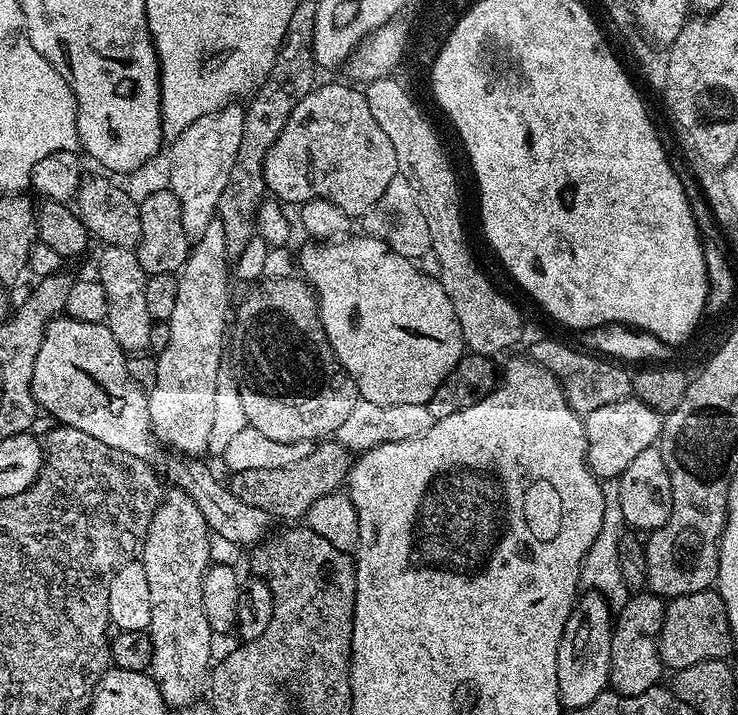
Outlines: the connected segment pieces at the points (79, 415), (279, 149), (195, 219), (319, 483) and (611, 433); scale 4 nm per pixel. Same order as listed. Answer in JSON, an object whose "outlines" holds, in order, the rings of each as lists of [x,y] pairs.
{"outlines":[[[[57,318],[44,331],[42,346],[32,371],[32,397],[39,407],[44,407],[63,427],[82,430],[82,434],[90,434],[90,438],[106,442],[113,453],[116,451],[124,456],[147,461],[158,444],[152,431],[146,392],[126,370],[125,359],[126,353],[118,346],[107,323],[95,324],[75,318]]],[[[351,83],[344,84],[324,84],[313,87],[310,94],[306,94],[306,98],[302,98],[302,102],[298,102],[298,106],[294,106],[294,110],[290,114],[290,118],[286,122],[286,126],[282,130],[282,134],[278,134],[278,138],[274,142],[274,146],[270,146],[270,150],[266,154],[266,162],[264,163],[264,186],[265,189],[275,199],[283,202],[285,205],[297,204],[303,206],[309,202],[321,202],[320,200],[329,200],[336,208],[341,208],[343,215],[348,218],[363,217],[366,210],[370,210],[370,206],[374,206],[374,202],[378,202],[378,198],[382,198],[386,186],[390,186],[390,182],[398,174],[398,158],[394,150],[394,142],[390,142],[390,138],[386,138],[386,130],[382,130],[382,126],[378,126],[378,122],[374,122],[374,114],[370,114],[370,106],[366,102],[363,91],[359,87],[353,86]]],[[[233,102],[214,114],[206,114],[198,118],[198,122],[190,122],[182,134],[171,141],[172,149],[166,155],[170,162],[170,180],[168,187],[172,189],[174,198],[178,198],[178,206],[182,206],[182,226],[186,230],[189,241],[202,238],[206,226],[217,215],[222,198],[222,190],[226,178],[230,178],[230,170],[234,166],[234,154],[238,154],[238,145],[242,142],[242,122],[244,108]]],[[[320,446],[313,447],[306,458],[302,458],[298,466],[290,468],[271,468],[270,470],[242,470],[231,473],[227,486],[232,493],[246,506],[258,506],[258,510],[266,510],[274,518],[280,516],[284,522],[296,522],[318,502],[318,498],[326,495],[324,488],[324,452]]],[[[635,398],[614,402],[610,406],[598,406],[598,410],[587,413],[583,421],[589,465],[608,476],[620,477],[626,466],[630,466],[630,462],[642,454],[642,450],[653,447],[659,441],[662,431],[661,413]]]]}

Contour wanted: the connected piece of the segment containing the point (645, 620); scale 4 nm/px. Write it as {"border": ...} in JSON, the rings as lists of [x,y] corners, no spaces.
{"border":[[[651,590],[635,593],[633,606],[621,607],[612,629],[612,649],[610,650],[610,670],[608,683],[611,691],[621,692],[623,696],[642,694],[661,683],[660,675],[666,672],[660,660],[660,631],[666,609],[665,597]]]}

